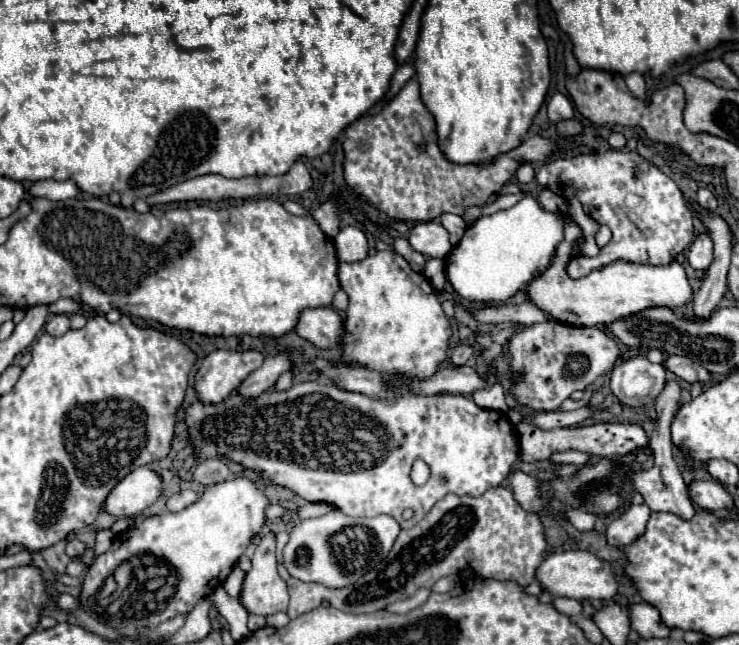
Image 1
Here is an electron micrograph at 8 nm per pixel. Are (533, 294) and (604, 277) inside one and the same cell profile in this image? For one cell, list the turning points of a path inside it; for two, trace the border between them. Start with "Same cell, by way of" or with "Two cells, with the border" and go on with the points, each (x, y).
Same cell, by way of (583, 304)

